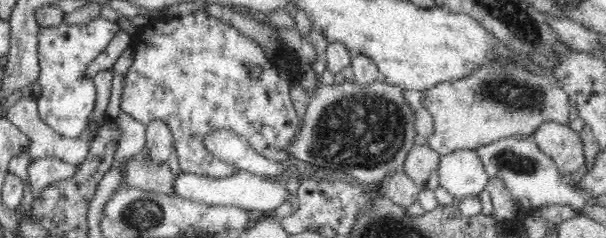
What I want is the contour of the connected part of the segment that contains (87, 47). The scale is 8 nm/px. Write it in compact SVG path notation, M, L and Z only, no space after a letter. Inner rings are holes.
M99 16L93 21L81 24L64 24L61 23L57 28L40 28L38 34L38 65L40 66L40 74L37 82L41 86L40 94L35 96L37 100L37 109L40 113L40 119L56 130L56 132L70 138L79 137L85 127L85 118L92 114L96 98L96 87L94 87L93 79L89 78L84 71L89 62L92 62L98 54L102 54L106 50L106 46L120 32L118 22L111 22Z

